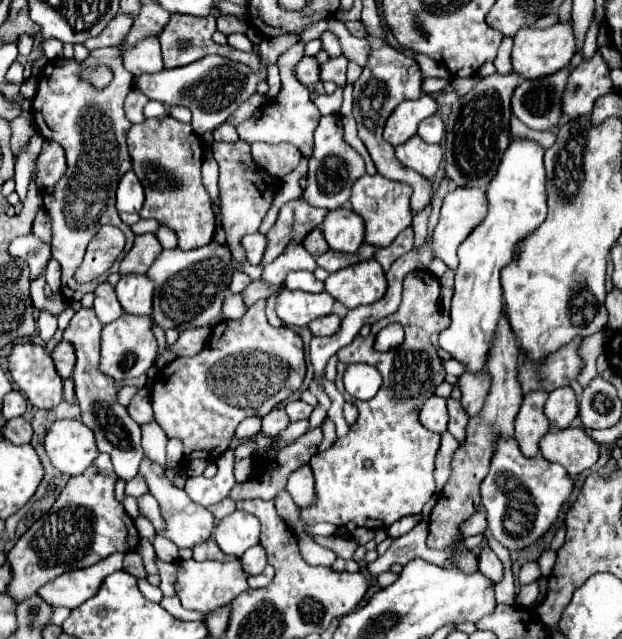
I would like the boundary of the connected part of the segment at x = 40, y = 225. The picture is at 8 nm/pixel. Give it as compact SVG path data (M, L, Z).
M42 209L36 219L34 219L34 225L32 225L32 233L46 245L50 245L50 217L48 213Z

